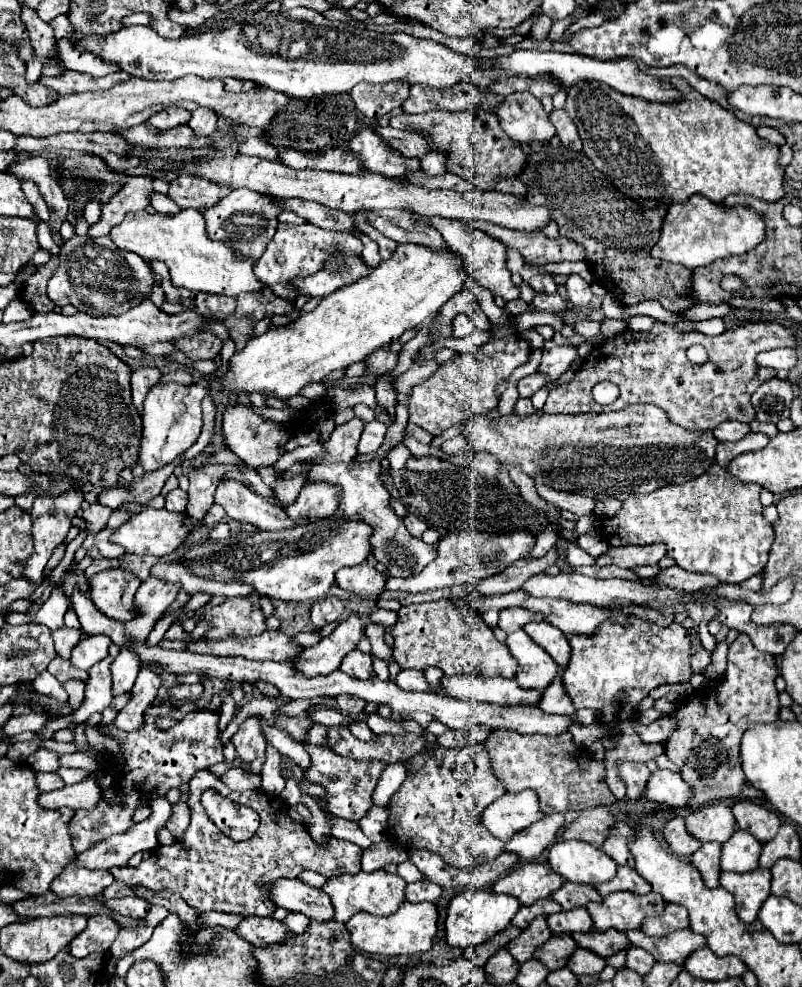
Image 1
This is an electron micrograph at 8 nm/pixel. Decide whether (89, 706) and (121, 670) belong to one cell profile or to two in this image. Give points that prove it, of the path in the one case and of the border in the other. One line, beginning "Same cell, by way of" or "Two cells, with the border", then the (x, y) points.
Two cells, with the border (113, 659), (112, 665), (110, 666), (112, 675), (111, 693), (113, 697)

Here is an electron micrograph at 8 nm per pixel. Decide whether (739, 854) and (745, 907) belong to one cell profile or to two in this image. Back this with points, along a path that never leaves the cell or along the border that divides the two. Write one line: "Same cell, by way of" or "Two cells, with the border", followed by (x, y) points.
Two cells, with the border (721, 871), (745, 874), (746, 872), (753, 872), (754, 870), (756, 870), (756, 868), (759, 867)

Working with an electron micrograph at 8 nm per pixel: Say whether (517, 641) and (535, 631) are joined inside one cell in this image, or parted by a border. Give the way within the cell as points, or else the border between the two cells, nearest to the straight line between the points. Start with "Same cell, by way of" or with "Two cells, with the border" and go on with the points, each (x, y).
Two cells, with the border (524, 629), (524, 632), (527, 632), (528, 636), (538, 646), (544, 648), (561, 666), (561, 670)

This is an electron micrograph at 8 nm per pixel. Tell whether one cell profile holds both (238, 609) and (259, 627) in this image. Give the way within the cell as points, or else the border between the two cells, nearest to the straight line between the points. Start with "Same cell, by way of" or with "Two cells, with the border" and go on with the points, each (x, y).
Same cell, by way of (240, 614)

